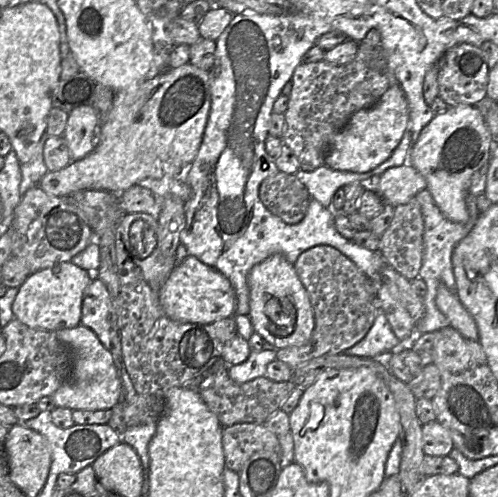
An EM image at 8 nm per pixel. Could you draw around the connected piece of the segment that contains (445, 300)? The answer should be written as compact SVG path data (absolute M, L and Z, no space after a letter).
M440 285L437 289L435 303L439 311L449 321L450 327L458 331L464 338L478 341L476 323L456 296L455 291Z

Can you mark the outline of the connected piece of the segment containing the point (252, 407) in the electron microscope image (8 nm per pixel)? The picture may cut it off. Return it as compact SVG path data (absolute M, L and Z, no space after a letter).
M228 368L202 374L198 392L208 408L216 414L223 427L235 423L263 424L281 408L284 400L296 388L292 380L275 382L261 376L245 383L236 383L228 374Z

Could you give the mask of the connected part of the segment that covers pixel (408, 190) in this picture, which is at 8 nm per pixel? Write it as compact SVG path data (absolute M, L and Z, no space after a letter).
M412 165L387 169L380 177L378 195L393 207L407 204L420 191L427 189L427 182Z

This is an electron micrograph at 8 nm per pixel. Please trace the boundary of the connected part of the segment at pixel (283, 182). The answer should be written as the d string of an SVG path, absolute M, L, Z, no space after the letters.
M283 172L261 183L259 198L267 210L289 225L304 219L312 199L307 187L295 174Z

